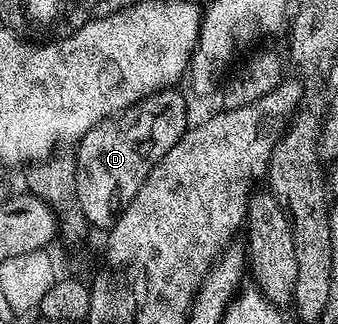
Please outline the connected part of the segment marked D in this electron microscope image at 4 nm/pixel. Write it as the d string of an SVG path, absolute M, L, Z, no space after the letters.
M165 88L161 92L155 92L143 98L138 104L132 104L126 112L119 112L108 120L99 122L87 134L76 141L75 155L77 157L77 173L75 174L75 186L77 187L77 201L83 210L86 221L102 230L113 227L118 216L135 194L139 194L139 186L151 174L151 170L179 142L179 138L190 127L189 112L185 109L185 100L173 88Z

